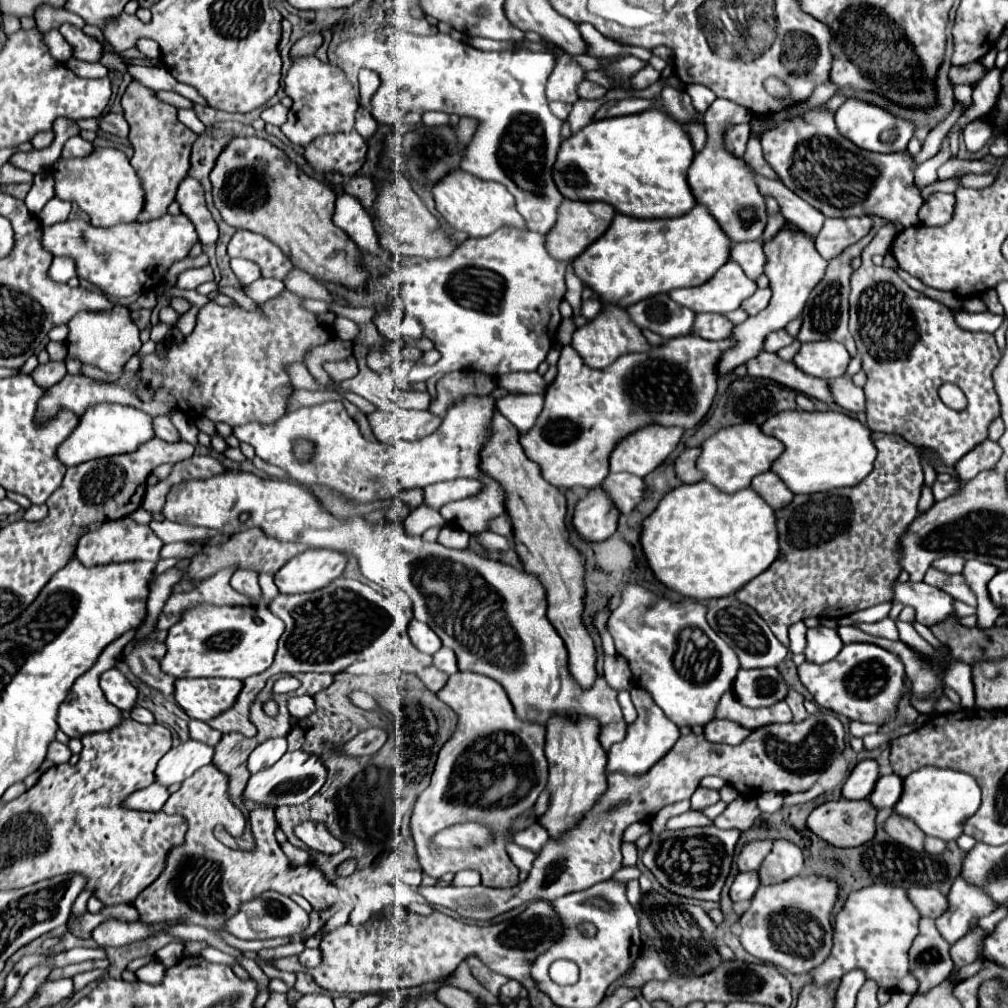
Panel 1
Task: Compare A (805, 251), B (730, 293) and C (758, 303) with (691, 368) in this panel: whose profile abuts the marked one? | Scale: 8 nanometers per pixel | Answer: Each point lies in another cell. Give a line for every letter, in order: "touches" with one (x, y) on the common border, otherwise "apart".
A: touches (721, 353)
B: apart
C: apart

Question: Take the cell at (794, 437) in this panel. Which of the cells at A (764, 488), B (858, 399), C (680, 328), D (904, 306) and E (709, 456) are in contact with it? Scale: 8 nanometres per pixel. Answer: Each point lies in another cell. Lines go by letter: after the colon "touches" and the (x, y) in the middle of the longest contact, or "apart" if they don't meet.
A: touches (782, 481)
B: touches (849, 413)
C: apart
D: touches (867, 426)
E: touches (778, 441)

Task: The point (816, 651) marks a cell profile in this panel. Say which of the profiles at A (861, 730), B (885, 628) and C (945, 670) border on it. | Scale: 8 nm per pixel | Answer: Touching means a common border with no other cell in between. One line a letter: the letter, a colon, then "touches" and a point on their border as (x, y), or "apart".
A: apart
B: apart
C: touches (840, 636)

